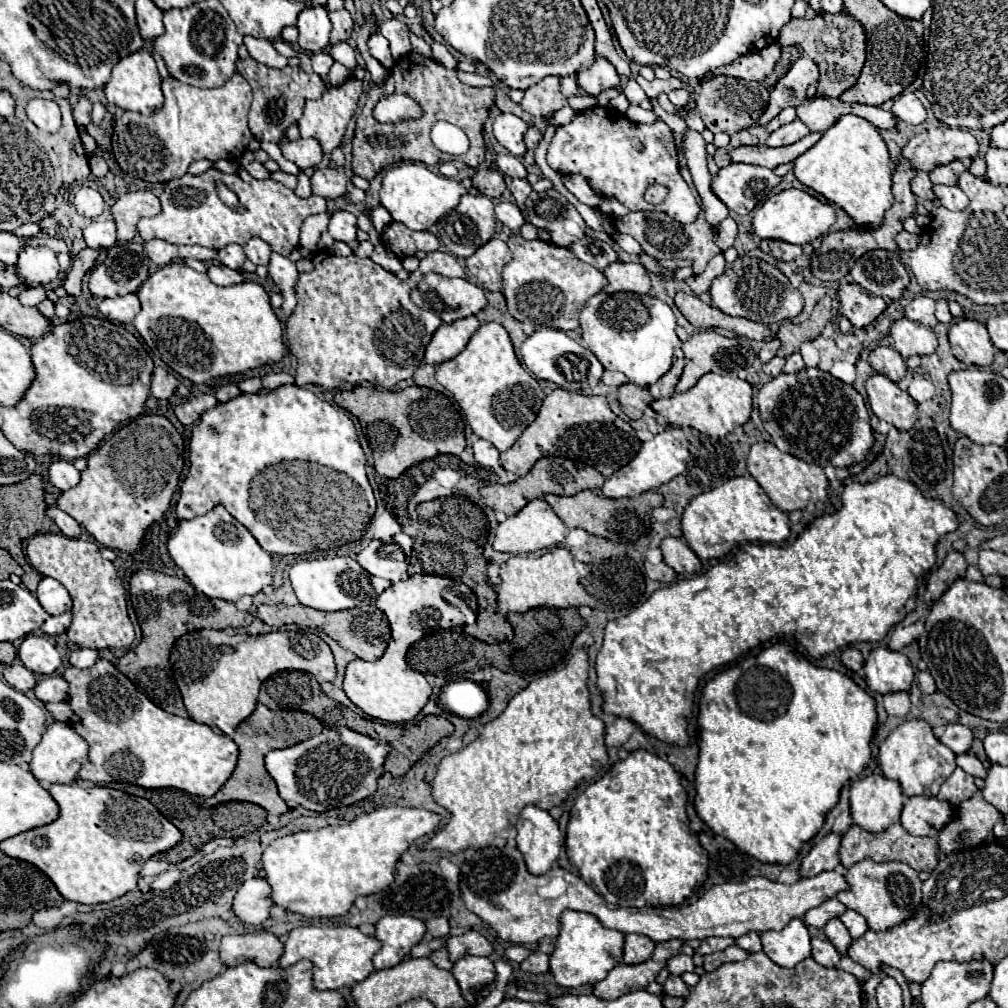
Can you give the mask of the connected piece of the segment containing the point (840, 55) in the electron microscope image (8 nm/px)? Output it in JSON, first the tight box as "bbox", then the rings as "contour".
{"bbox":[778,12,866,98],"contour":[[[818,12],[812,20],[796,20],[792,18],[778,36],[778,43],[782,47],[798,45],[802,50],[816,60],[820,66],[820,80],[818,80],[818,96],[832,96],[838,98],[842,92],[852,88],[860,76],[860,70],[866,60],[866,34],[858,20],[852,20],[846,12],[828,14]]]}

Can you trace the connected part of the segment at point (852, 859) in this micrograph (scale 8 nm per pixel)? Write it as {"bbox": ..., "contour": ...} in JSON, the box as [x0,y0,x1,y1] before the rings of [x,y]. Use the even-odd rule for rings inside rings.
{"bbox":[840,824,938,872],"contour":[[[852,824],[848,828],[848,832],[844,834],[844,840],[840,842],[840,864],[844,868],[850,868],[852,864],[860,862],[860,860],[876,860],[876,862],[904,862],[910,868],[914,868],[916,872],[932,872],[938,864],[938,856],[936,856],[936,840],[934,838],[920,838],[920,836],[910,836],[900,824],[890,826],[888,830],[880,832],[880,834],[872,834],[866,832],[862,828],[858,828],[856,824]]]}

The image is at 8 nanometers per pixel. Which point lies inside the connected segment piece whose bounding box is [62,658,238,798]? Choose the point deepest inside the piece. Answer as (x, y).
(131, 740)

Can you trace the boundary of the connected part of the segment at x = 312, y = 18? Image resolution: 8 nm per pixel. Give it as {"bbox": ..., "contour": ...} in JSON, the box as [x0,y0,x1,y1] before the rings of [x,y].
{"bbox":[296,6,332,54],"contour":[[[324,6],[306,8],[304,12],[300,12],[296,26],[300,30],[298,44],[302,50],[316,54],[316,52],[322,52],[330,44],[332,24],[328,18],[328,10]]]}

